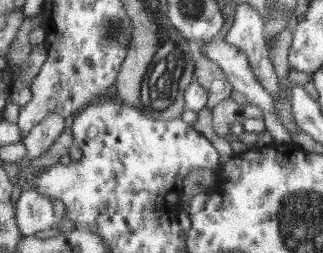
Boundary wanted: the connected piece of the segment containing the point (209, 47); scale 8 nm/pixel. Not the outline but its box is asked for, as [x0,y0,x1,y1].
[199,37,276,114]

